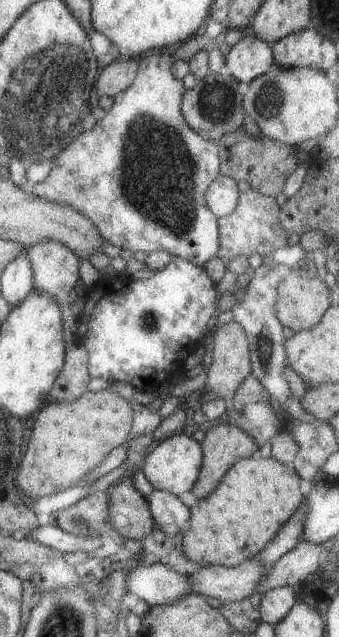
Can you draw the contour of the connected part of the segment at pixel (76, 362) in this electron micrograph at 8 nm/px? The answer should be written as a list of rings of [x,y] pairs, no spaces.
[[[68,342],[65,346],[65,361],[58,378],[50,389],[50,400],[74,402],[87,391],[91,380],[88,370],[88,351],[84,345]]]

